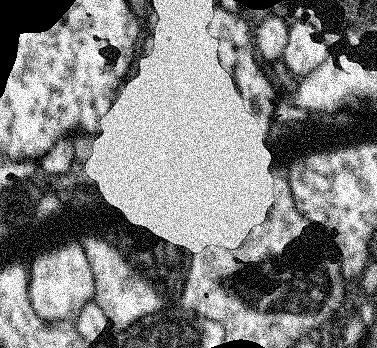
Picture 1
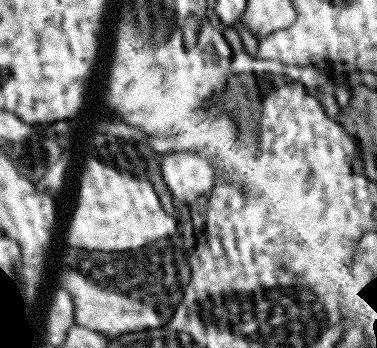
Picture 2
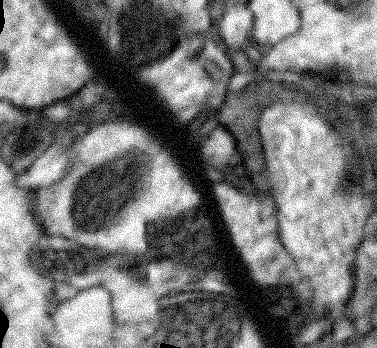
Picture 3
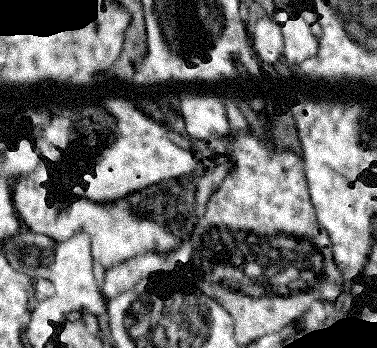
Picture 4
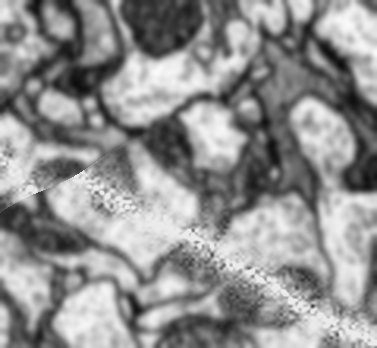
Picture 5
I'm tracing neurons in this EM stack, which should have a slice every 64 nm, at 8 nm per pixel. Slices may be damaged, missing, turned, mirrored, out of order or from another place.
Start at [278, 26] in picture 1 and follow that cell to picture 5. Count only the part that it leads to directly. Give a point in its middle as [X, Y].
[238, 35]

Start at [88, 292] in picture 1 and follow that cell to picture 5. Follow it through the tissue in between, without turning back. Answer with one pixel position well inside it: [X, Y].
[89, 320]

